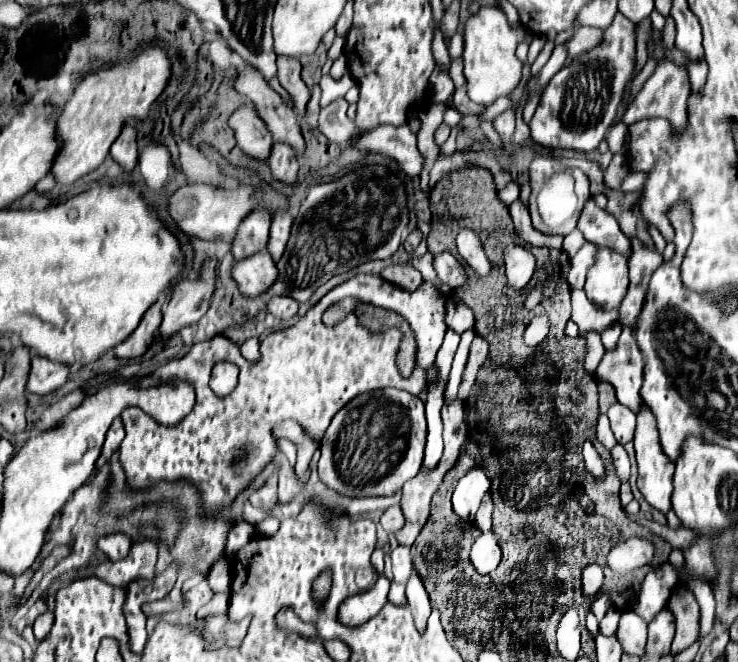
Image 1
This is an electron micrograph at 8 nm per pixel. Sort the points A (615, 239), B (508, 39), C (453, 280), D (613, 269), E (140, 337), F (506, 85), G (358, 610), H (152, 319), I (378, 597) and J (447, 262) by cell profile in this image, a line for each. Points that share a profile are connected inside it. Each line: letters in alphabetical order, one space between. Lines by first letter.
A
B F
C J
D
E H
G I

